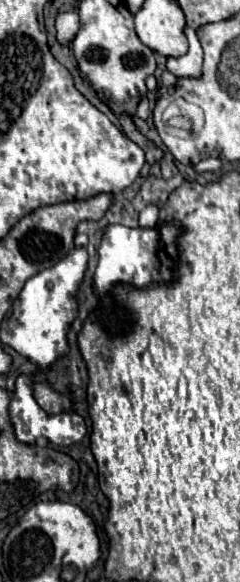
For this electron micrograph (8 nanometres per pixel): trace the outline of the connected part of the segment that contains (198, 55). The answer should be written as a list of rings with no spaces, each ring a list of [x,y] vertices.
[[[185,27],[189,49],[183,57],[167,57],[167,71],[175,77],[201,77],[201,63],[203,63],[203,49],[195,35],[195,29]]]

